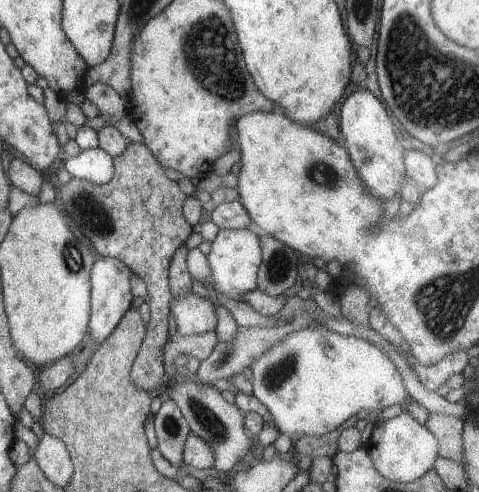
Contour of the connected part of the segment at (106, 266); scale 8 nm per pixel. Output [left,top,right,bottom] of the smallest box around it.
[87,258,132,344]

